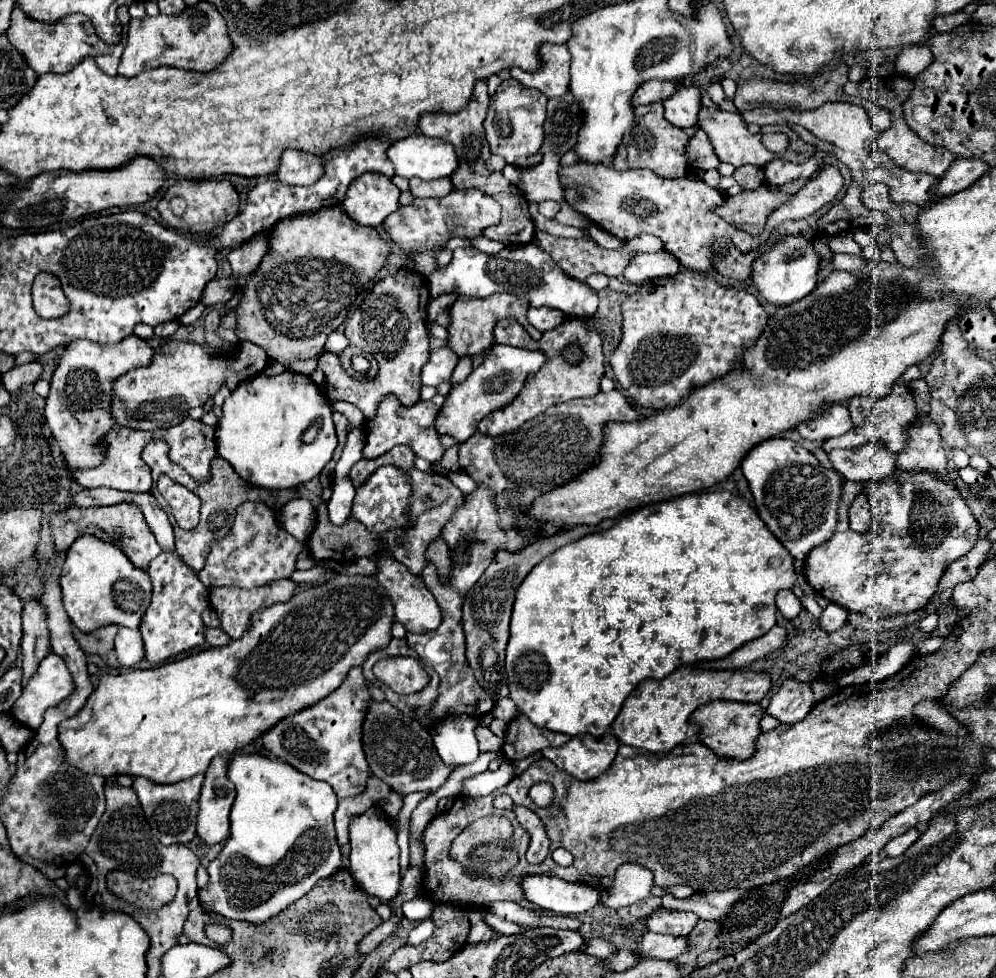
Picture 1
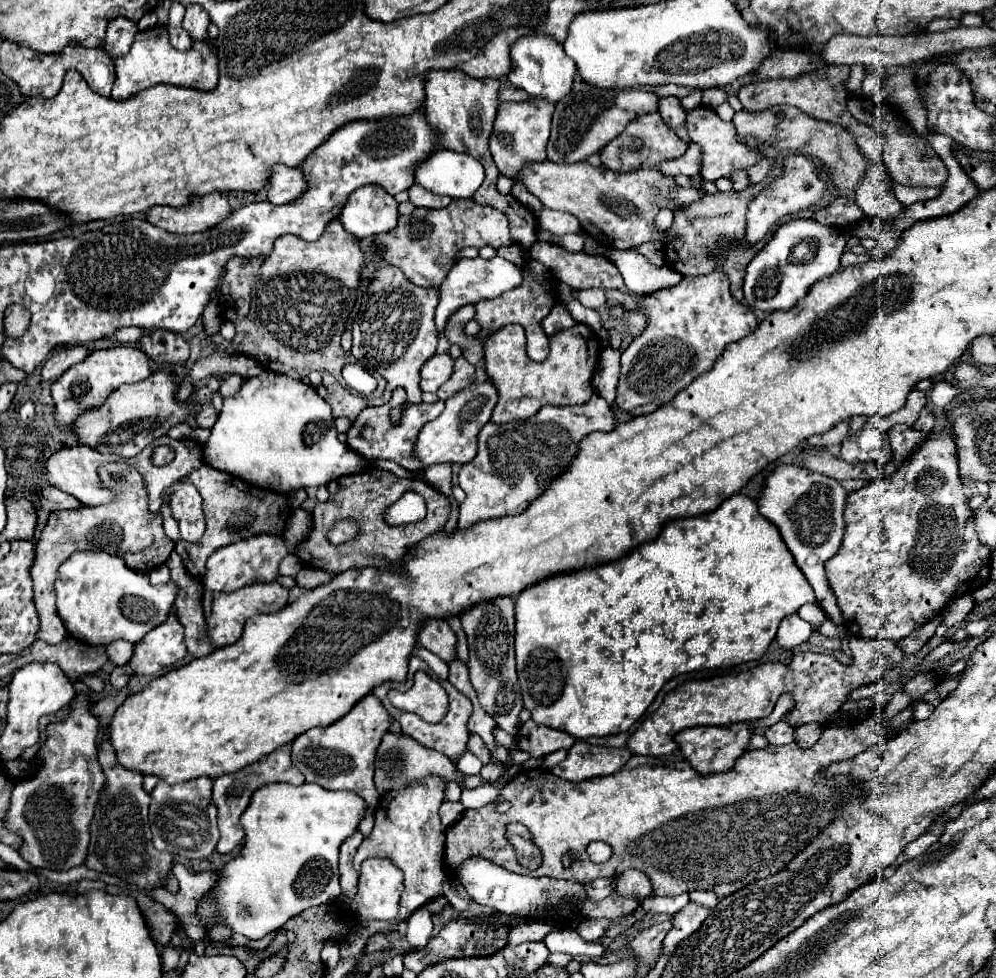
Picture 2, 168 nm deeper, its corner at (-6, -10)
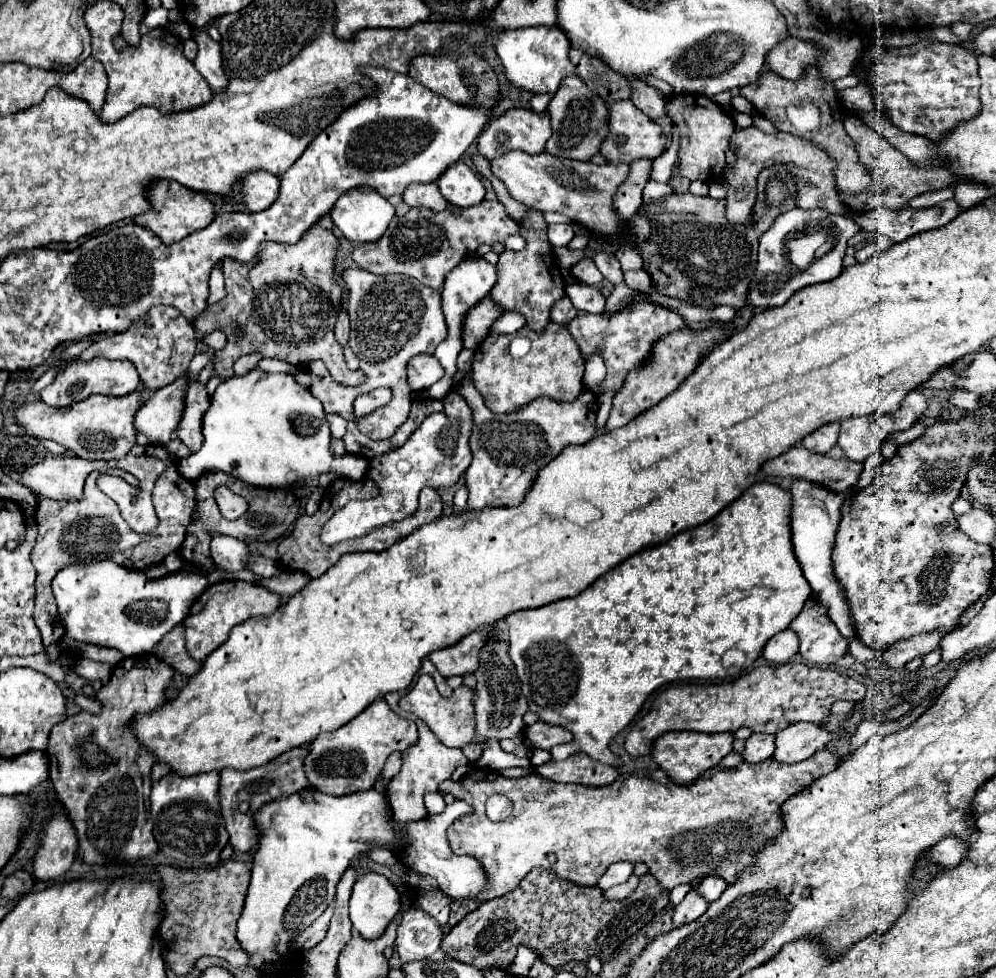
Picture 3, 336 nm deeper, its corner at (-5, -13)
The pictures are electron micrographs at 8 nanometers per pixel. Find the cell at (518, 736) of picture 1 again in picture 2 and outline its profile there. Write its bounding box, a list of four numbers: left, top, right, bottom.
[517,720,575,758]

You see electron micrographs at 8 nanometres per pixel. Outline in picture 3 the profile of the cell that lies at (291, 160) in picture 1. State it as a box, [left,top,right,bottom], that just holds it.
[242,171,280,213]

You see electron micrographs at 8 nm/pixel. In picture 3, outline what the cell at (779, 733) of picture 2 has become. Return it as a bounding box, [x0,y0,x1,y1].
[740,733,776,763]

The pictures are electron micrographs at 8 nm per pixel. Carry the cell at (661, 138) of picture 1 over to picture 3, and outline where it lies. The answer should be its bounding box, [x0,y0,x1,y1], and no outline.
[602,101,666,163]

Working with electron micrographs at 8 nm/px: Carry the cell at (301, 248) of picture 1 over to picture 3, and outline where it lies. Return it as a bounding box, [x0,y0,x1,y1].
[192,225,364,385]

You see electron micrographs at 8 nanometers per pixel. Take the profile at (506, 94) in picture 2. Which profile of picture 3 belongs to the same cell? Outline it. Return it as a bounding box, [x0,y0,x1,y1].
[530,93,552,113]

